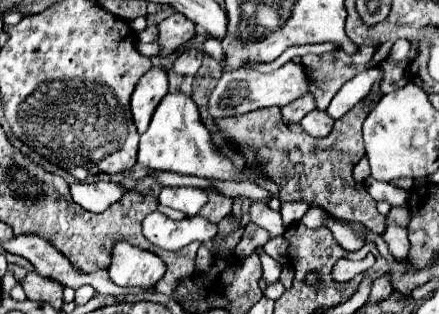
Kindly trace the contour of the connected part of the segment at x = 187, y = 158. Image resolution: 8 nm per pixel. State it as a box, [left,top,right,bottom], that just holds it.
[138,93,279,195]

